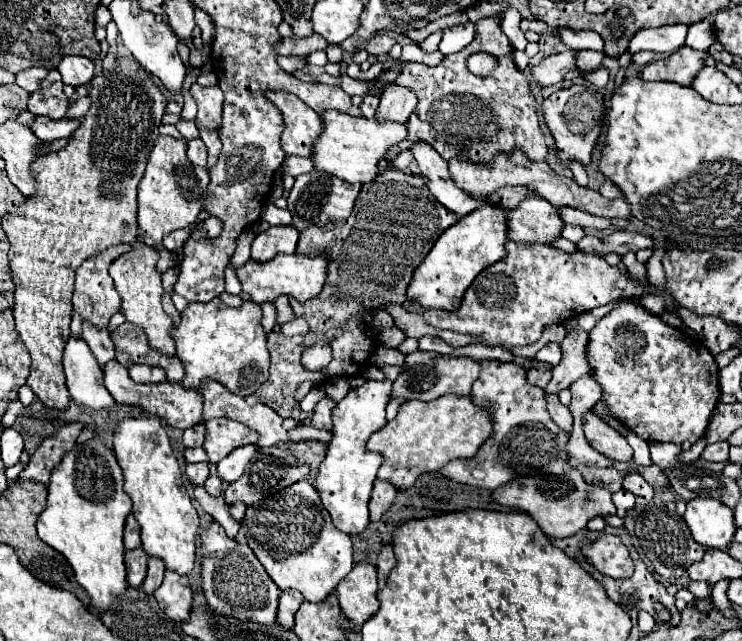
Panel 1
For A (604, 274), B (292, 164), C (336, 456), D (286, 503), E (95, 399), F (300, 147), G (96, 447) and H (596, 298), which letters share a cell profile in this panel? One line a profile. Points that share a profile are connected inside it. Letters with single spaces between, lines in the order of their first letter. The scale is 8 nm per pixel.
A H
B
C
D
E
F
G

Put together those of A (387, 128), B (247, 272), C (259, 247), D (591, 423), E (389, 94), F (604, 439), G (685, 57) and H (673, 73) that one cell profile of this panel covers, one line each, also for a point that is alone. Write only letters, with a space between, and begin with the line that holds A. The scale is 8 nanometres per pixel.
A
B
C
D F
E
G H

